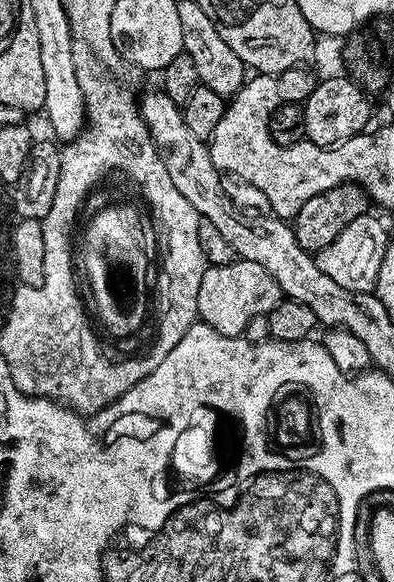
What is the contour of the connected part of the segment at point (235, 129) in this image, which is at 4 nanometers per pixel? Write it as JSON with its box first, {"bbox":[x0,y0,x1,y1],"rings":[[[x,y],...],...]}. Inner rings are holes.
{"bbox":[208,66,350,218],"rings":[[[299,66],[284,70],[279,76],[251,75],[227,103],[226,112],[220,122],[216,122],[216,130],[208,141],[210,157],[219,173],[231,172],[256,191],[263,192],[270,203],[269,211],[279,218],[294,218],[313,195],[347,183],[350,176],[350,164],[338,164],[338,160],[322,156],[322,152],[318,152],[320,146],[302,148],[297,144],[292,146],[294,152],[270,148],[272,110],[281,104],[304,102],[310,97],[316,76],[308,69]],[[270,152],[274,152],[274,156],[270,156]],[[318,156],[322,156],[322,160],[318,160]]]}

